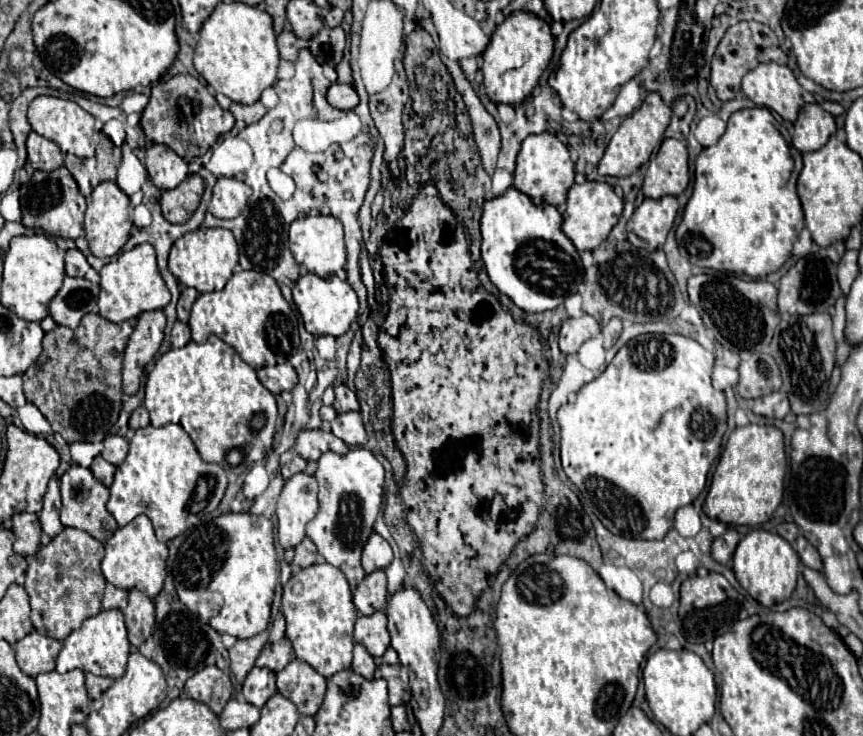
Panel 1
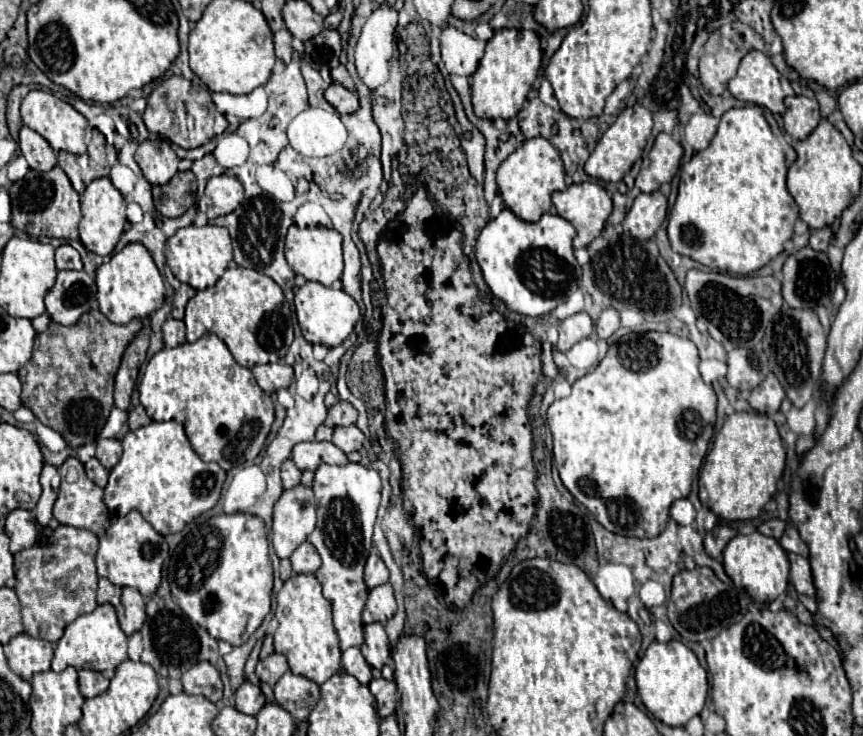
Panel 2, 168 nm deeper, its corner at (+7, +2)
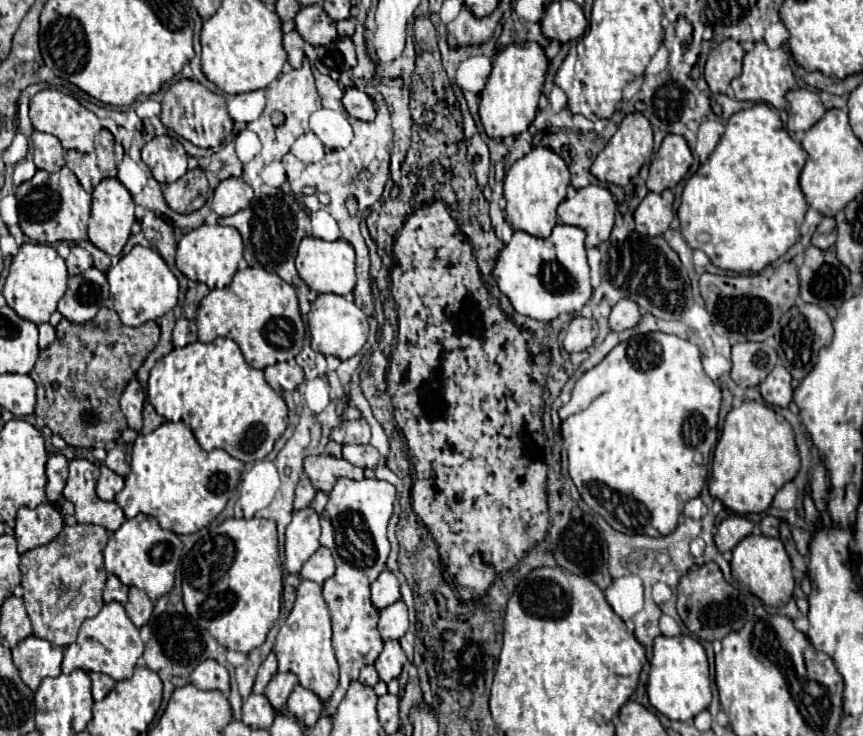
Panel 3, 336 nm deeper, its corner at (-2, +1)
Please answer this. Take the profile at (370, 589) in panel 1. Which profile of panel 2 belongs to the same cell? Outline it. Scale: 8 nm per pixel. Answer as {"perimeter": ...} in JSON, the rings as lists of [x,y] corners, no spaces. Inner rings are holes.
{"perimeter":[[[388,583],[378,585],[368,591],[368,599],[366,599],[366,605],[362,611],[364,623],[370,623],[370,621],[386,623],[386,619],[392,617],[394,613],[396,613],[396,601],[394,601],[392,587]]]}

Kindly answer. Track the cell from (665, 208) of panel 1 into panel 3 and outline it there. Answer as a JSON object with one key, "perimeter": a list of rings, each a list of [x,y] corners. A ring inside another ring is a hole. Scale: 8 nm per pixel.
{"perimeter":[[[669,190],[661,194],[649,192],[635,210],[637,232],[643,236],[663,234],[673,220],[673,194]]]}

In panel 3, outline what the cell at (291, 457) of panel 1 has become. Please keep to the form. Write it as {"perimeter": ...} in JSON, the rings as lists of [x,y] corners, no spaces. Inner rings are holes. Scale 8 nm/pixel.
{"perimeter":[[[303,474],[303,478],[299,480],[297,488],[295,488],[295,506],[293,510],[303,510],[303,508],[309,508],[311,502],[315,498],[315,488],[311,486],[309,478]]]}

